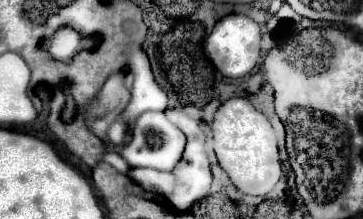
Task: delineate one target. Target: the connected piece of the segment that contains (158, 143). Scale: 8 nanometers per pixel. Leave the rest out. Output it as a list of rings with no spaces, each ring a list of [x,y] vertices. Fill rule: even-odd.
[[[148,111],[142,113],[136,119],[136,125],[132,129],[132,137],[126,145],[122,145],[120,155],[130,163],[130,167],[152,167],[158,171],[172,171],[174,165],[180,161],[182,151],[186,145],[186,137],[184,133],[174,127],[164,113],[156,113],[156,111]]]

